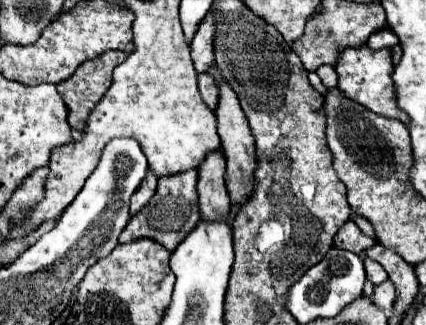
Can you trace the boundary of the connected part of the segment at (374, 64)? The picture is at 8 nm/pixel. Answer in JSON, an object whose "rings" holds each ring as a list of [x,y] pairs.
{"rings":[[[367,43],[363,47],[347,47],[347,51],[343,51],[343,55],[339,57],[339,63],[335,63],[335,71],[339,75],[339,89],[345,97],[367,107],[369,111],[373,111],[377,115],[399,119],[399,121],[407,123],[407,115],[403,115],[403,111],[399,111],[399,107],[395,103],[395,85],[391,79],[393,61],[391,61],[389,49],[373,51],[367,47]]]}

